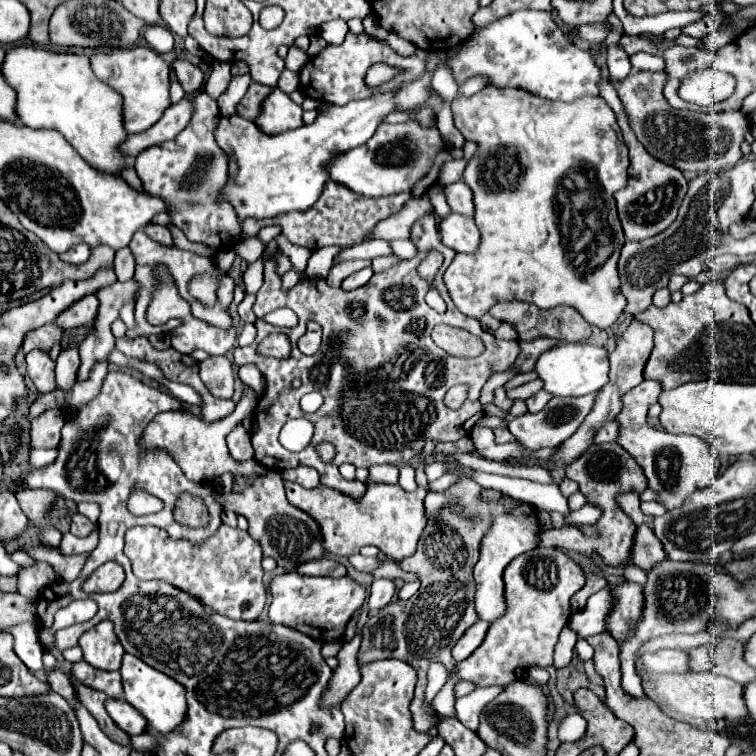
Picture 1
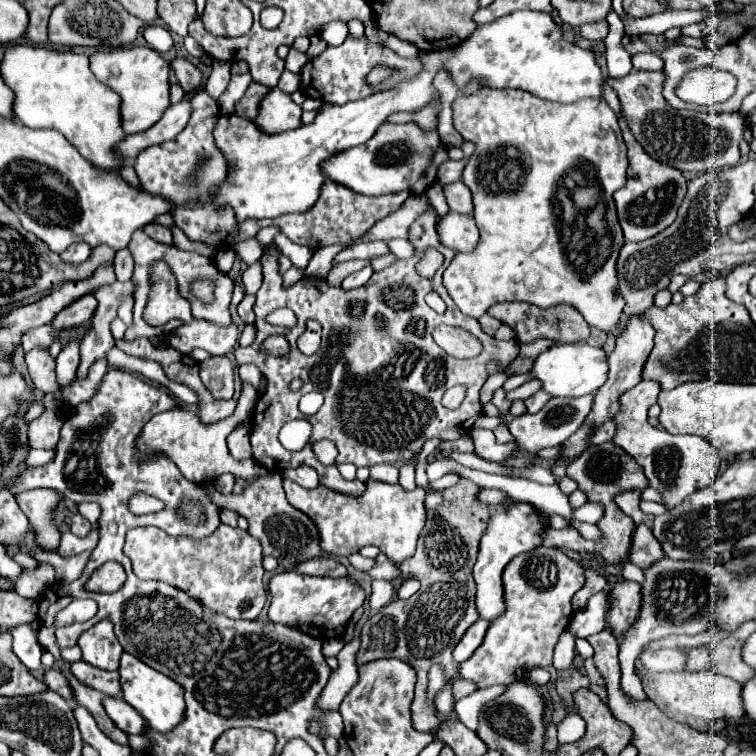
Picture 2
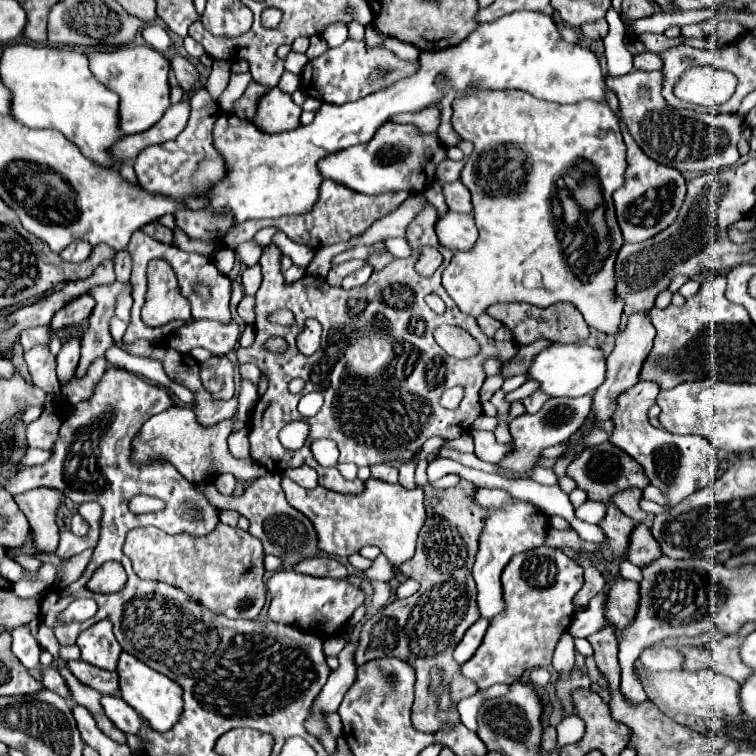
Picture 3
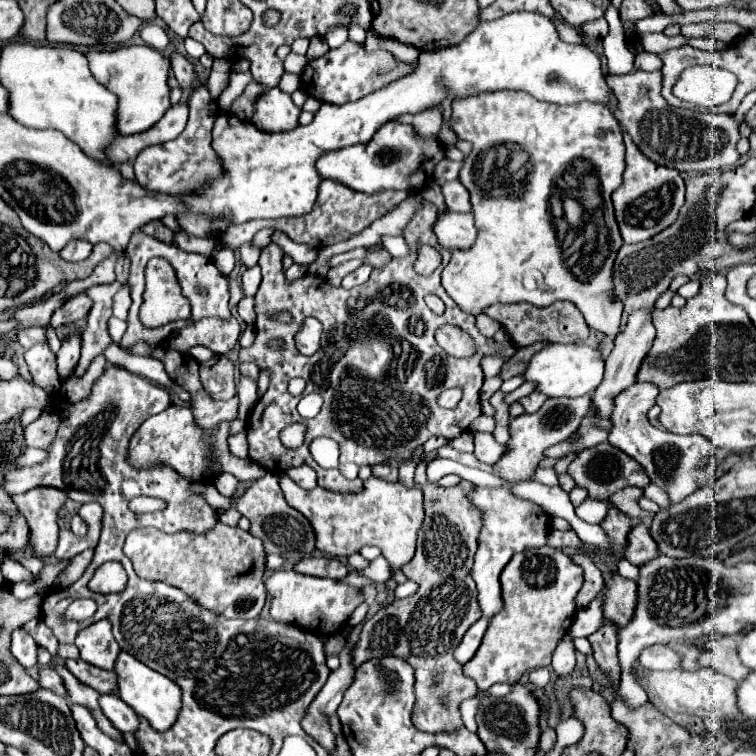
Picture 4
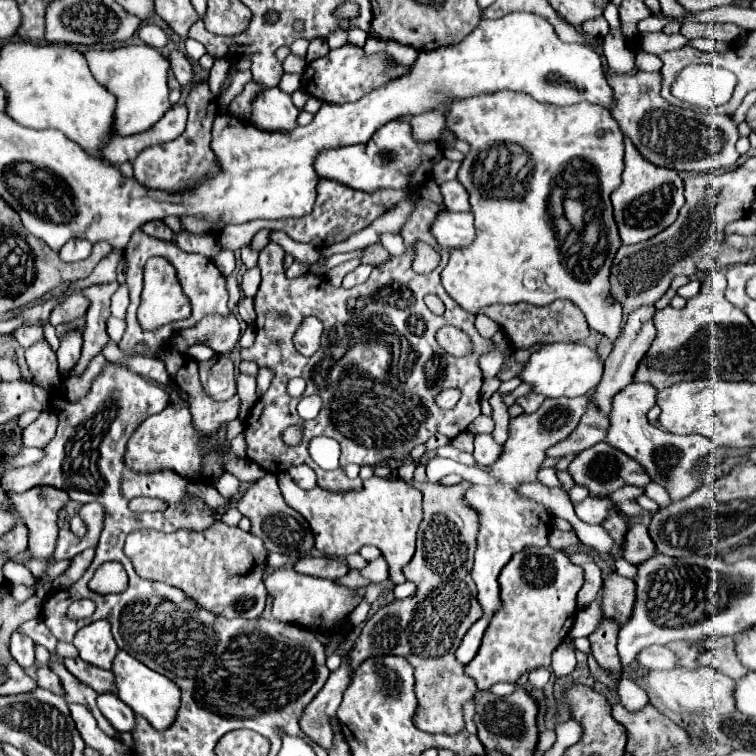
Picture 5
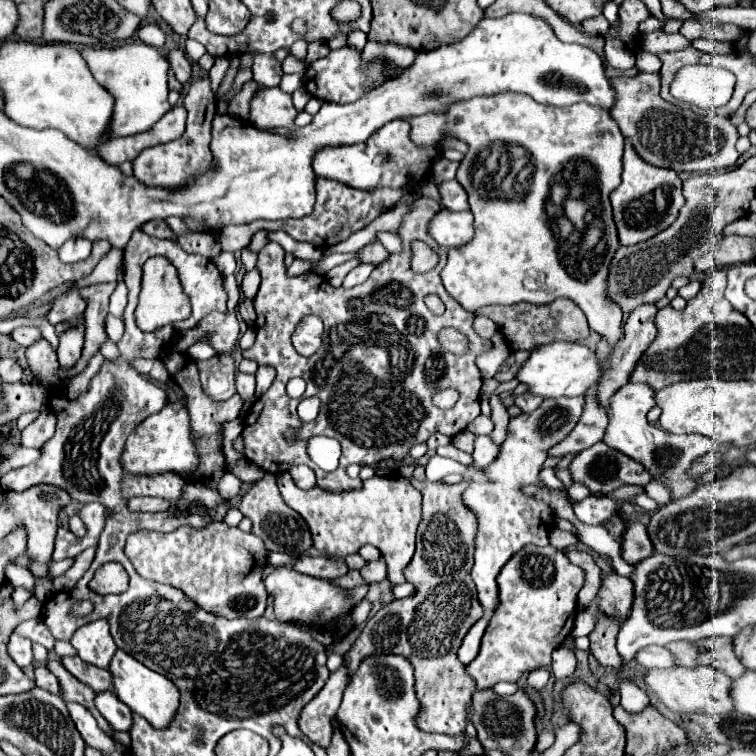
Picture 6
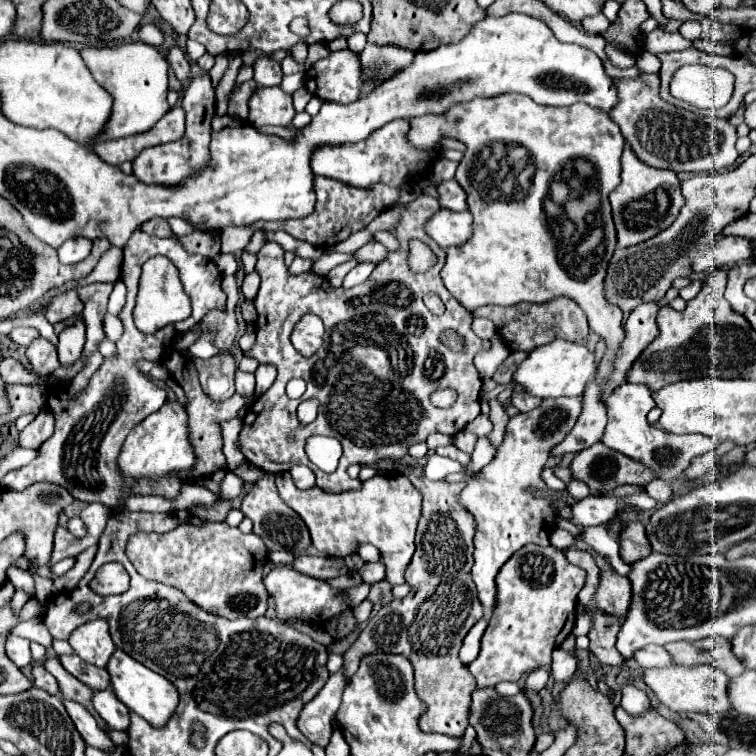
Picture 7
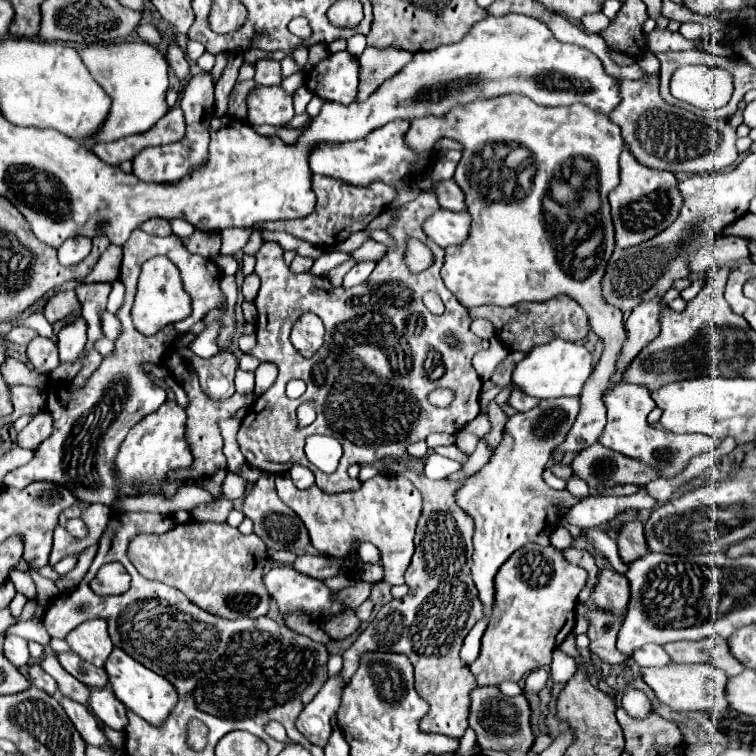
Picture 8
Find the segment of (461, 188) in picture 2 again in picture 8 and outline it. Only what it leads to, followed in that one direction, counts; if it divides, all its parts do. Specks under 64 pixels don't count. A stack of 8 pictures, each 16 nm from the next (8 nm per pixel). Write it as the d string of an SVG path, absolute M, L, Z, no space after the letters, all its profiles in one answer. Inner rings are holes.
M446 180L440 184L432 186L438 194L438 204L446 210L452 212L462 212L466 210L466 202L464 202L464 192L460 190L460 186L454 180Z

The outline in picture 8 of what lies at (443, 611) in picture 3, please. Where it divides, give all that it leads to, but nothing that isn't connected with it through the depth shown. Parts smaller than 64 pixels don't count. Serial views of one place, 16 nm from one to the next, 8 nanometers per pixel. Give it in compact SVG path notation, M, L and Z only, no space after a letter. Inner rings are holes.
M390 460L382 472L408 478L424 498L424 510L414 538L416 552L406 570L410 594L384 604L366 630L362 630L358 640L342 654L342 678L346 682L352 678L360 656L366 652L396 652L408 656L416 672L416 692L430 706L428 714L420 720L420 730L460 738L468 728L468 704L476 680L460 660L458 652L470 628L484 616L482 602L478 600L470 576L474 524L456 504L456 492L462 488L460 482L428 480L422 463L406 460ZM416 470L420 474L416 474Z

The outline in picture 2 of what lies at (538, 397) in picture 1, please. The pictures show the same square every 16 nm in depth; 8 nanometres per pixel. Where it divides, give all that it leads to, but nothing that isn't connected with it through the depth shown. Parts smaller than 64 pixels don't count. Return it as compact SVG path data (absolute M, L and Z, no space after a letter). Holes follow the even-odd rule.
M540 390L540 392L536 392L534 396L530 396L528 400L524 400L524 404L526 404L526 408L528 408L528 412L540 412L542 408L544 408L544 404L550 400L552 396L548 396L548 392L544 392L544 390Z

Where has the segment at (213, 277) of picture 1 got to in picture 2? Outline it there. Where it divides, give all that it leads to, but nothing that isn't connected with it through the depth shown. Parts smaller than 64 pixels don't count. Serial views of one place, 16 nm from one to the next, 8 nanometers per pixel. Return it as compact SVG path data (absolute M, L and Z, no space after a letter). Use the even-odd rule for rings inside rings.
M202 278L192 282L192 294L204 302L212 302L214 300L214 282L202 280Z

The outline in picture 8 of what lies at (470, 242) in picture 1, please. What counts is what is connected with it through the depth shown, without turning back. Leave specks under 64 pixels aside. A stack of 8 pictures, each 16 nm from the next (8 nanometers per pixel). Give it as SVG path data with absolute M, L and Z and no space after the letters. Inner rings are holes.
M440 208L424 222L424 232L430 236L440 248L462 244L470 232L470 216L468 212L450 212Z

